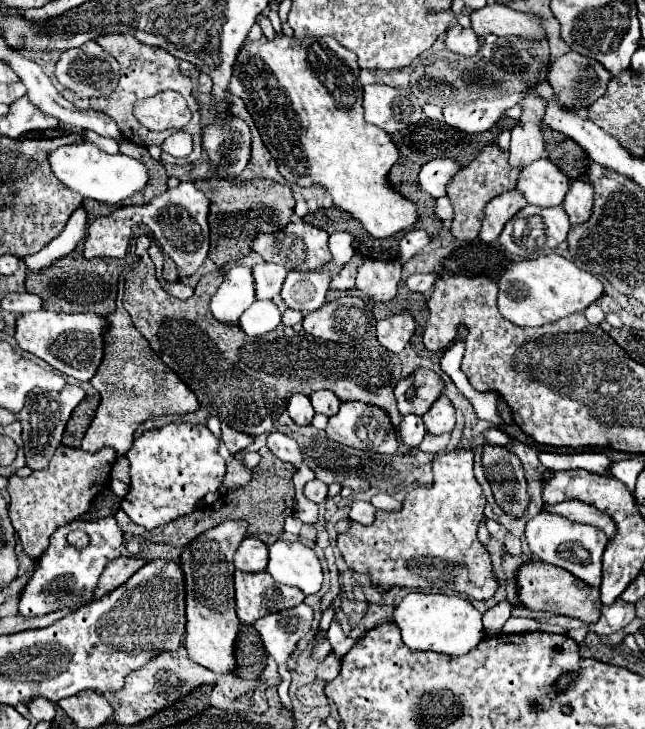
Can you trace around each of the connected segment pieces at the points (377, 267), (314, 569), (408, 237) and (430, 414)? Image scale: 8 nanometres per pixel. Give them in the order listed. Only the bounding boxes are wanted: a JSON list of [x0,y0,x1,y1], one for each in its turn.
[[356,260,400,298],[266,540,322,596],[398,230,430,264],[422,396,456,434]]

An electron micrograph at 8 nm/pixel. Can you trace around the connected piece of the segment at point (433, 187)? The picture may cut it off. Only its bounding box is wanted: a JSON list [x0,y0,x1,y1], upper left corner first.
[420,158,460,198]

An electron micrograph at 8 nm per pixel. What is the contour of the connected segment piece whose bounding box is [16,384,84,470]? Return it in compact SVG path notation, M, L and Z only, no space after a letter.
M66 384L60 392L46 392L42 388L34 388L28 392L26 404L16 414L16 418L22 424L22 442L24 442L24 452L26 452L26 466L30 470L42 470L48 466L56 448L60 446L64 426L66 426L72 410L80 404L82 398L84 398L84 390L78 386L70 386L70 384Z

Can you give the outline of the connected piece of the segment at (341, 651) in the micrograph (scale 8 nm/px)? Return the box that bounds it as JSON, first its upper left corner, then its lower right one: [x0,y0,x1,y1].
[328,620,368,658]

